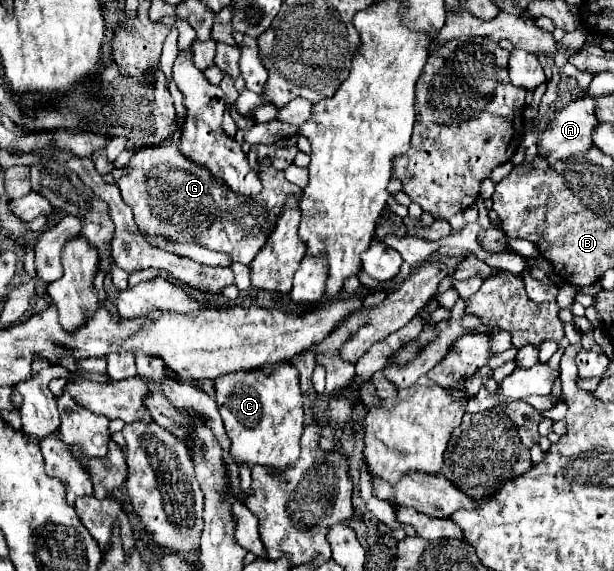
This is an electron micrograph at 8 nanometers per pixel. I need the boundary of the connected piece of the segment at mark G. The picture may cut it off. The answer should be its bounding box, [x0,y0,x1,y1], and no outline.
[118,137,302,263]

